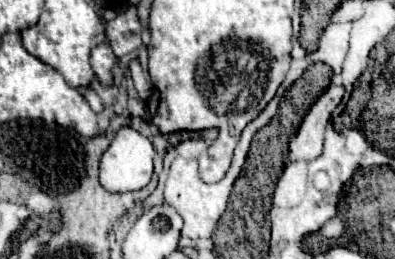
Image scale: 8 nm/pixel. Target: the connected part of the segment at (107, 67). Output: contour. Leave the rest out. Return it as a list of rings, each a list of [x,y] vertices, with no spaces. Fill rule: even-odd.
[[[108,38],[100,46],[92,48],[92,52],[90,52],[92,70],[98,76],[98,80],[102,80],[104,84],[112,84],[112,68],[114,68],[114,62],[116,62],[116,56],[114,56],[114,50],[112,50]]]

